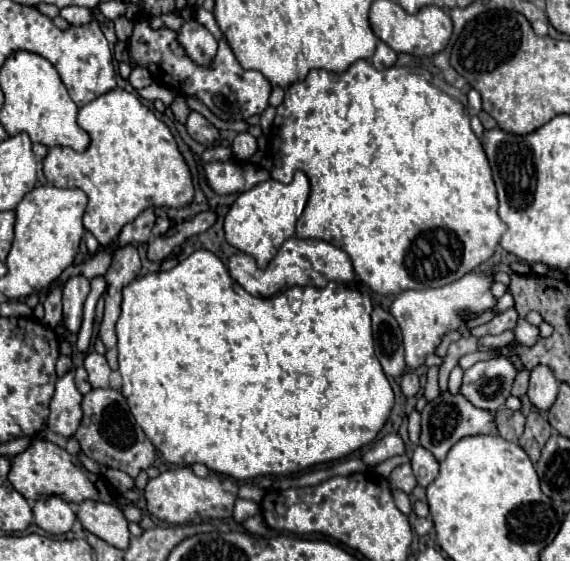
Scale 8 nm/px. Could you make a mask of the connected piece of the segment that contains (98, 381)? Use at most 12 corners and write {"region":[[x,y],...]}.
{"region":[[86,353],[84,369],[92,387],[108,387],[104,355]]}

